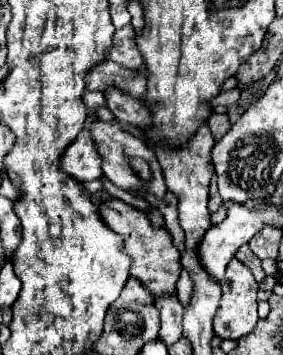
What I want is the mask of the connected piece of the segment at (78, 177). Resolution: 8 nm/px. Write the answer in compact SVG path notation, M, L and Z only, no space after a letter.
M82 130L76 140L64 150L60 158L60 170L76 182L96 180L102 176L102 160L88 130Z

